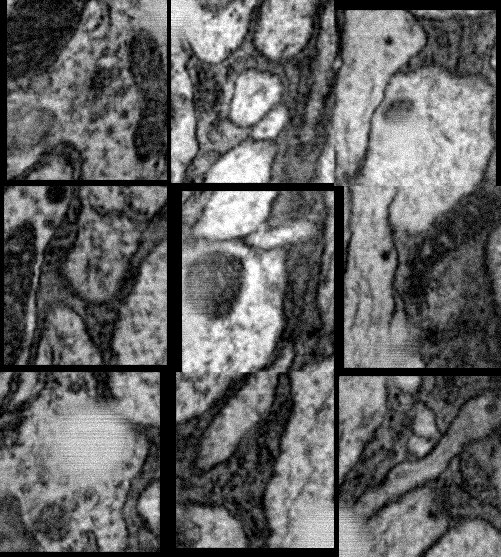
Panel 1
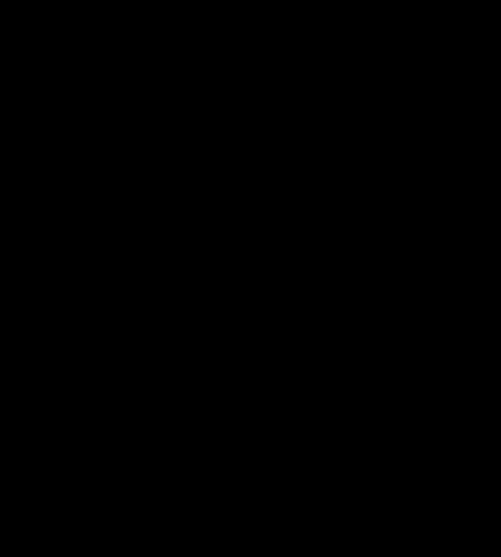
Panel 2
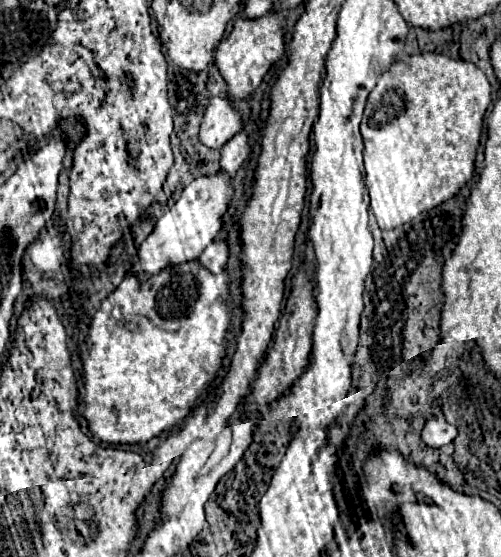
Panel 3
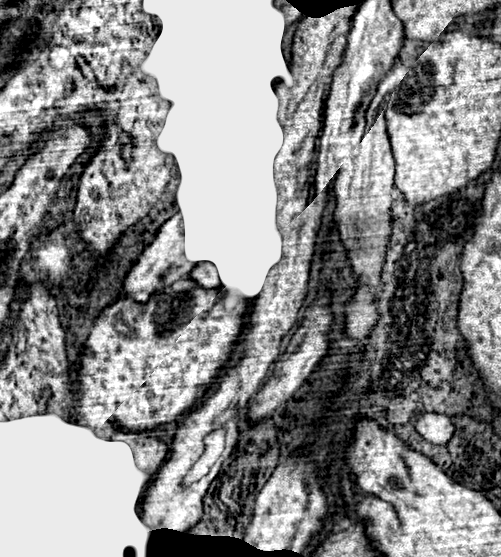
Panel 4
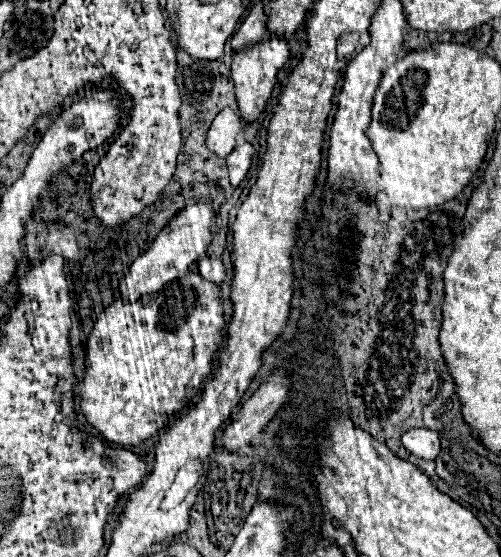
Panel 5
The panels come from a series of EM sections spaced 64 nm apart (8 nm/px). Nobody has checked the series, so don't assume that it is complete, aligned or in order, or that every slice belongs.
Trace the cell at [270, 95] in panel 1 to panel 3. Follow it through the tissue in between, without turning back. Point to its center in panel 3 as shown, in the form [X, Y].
[220, 123]

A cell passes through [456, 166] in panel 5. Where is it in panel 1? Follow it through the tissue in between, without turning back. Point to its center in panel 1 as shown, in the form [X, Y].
[431, 140]

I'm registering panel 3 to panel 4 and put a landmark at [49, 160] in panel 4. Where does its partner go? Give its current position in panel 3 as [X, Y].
[45, 153]

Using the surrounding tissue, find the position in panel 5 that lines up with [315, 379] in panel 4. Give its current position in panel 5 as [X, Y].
[304, 392]

